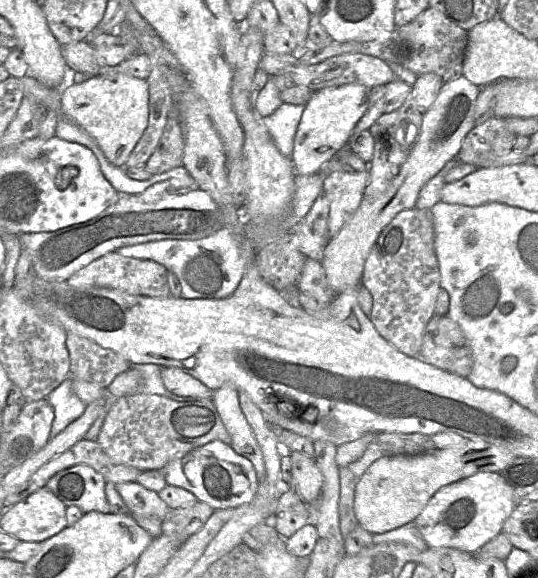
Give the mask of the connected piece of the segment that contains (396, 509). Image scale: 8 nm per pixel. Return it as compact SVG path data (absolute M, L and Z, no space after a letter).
M468 441L464 446L460 448L435 449L434 451L420 454L420 455L415 455L415 456L392 456L392 457L380 458L376 460L368 468L368 470L362 475L362 477L360 478L357 484L356 491L355 491L355 501L354 501L355 515L357 517L359 524L371 534L382 534L382 533L400 528L410 522L413 522L418 517L418 515L423 511L423 509L428 504L432 496L442 487L445 487L454 482L460 481L462 479L468 478L478 473L483 473L483 472L501 473L507 466L509 466L514 461L515 458L516 456L514 456L512 453L510 453L506 449L500 448L490 443L486 443L484 441Z

